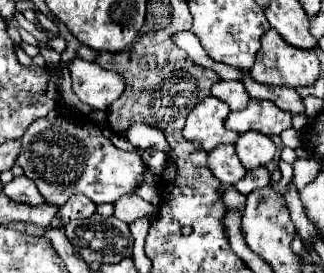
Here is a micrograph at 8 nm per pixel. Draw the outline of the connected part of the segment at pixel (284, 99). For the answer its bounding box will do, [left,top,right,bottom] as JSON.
[244,71,304,115]

